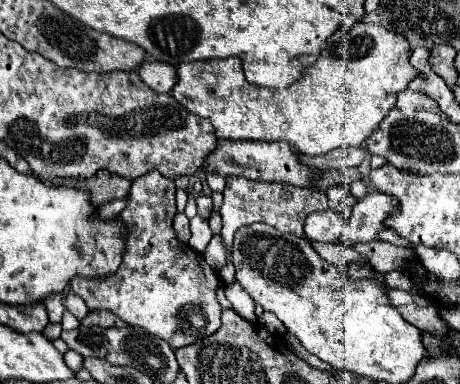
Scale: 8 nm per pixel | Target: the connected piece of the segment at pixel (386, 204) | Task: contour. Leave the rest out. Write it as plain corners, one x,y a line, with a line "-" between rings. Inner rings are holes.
371,192
363,198
359,198
347,218
344,230
339,238
340,242
352,246
355,243
373,242
377,232
381,232
383,220
389,216
391,208
397,206
397,200
393,200
387,194

